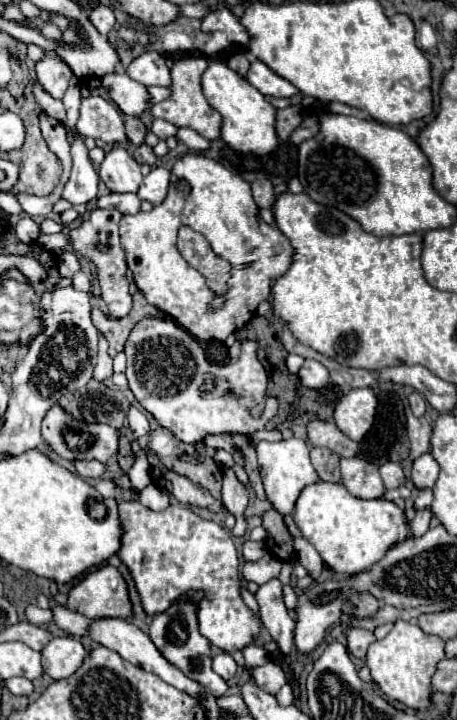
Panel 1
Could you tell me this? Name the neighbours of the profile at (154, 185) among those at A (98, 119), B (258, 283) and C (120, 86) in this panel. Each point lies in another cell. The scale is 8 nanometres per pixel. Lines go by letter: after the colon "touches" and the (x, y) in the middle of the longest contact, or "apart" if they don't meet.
A: apart
B: touches (167, 190)
C: apart

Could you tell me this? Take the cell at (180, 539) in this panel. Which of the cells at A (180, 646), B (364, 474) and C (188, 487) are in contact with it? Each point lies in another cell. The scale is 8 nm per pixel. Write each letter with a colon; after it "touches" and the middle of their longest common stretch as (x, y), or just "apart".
A: touches (197, 613)
B: apart
C: touches (185, 505)

